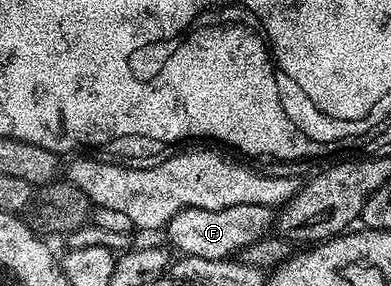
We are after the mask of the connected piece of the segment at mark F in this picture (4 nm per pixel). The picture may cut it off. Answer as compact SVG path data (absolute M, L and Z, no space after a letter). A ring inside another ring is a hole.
M231 206L227 210L199 210L185 208L170 224L165 225L168 243L178 248L181 256L198 256L227 260L236 257L251 242L259 242L275 228L275 212L270 206Z

